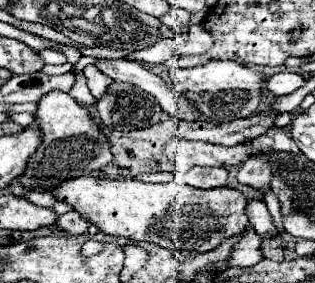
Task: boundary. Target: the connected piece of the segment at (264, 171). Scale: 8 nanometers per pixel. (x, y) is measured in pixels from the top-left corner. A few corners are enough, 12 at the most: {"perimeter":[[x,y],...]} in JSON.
{"perimeter":[[249,157],[237,181],[259,191],[269,189],[271,159]]}

